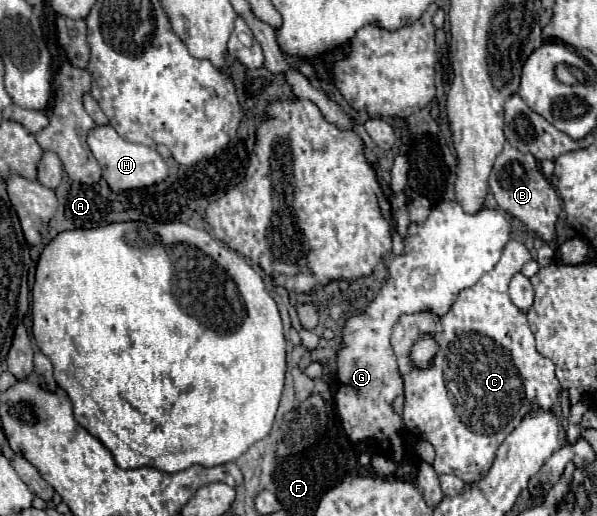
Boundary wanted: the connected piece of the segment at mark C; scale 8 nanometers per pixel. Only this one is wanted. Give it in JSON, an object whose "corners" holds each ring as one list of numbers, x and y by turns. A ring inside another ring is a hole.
{"corners":[[509,240,497,266,491,272,483,274,475,286,461,290,459,298,453,302,453,306,445,316,437,318,437,314,429,314,429,310,421,310,421,314,403,314,393,326,391,346,395,350,399,374,405,386,403,420,405,426,415,436,433,444,437,452,433,468,437,474,455,474,467,484,477,482,489,472,489,466,493,464,499,444,513,432,515,426,519,426,523,416,529,414,529,410,537,410,537,408,551,410,553,404,557,402,561,386,559,380,555,378,555,364,535,350,535,338,529,328,527,314,517,306,513,306,507,292,511,278,531,258,533,256,525,248,525,244,517,240],[419,332,429,332,439,342,439,352,433,358,433,364,427,372,413,370,409,360,409,350,417,340],[443,368,447,368,447,382,445,382],[447,398,453,408,449,414,447,414]]}

